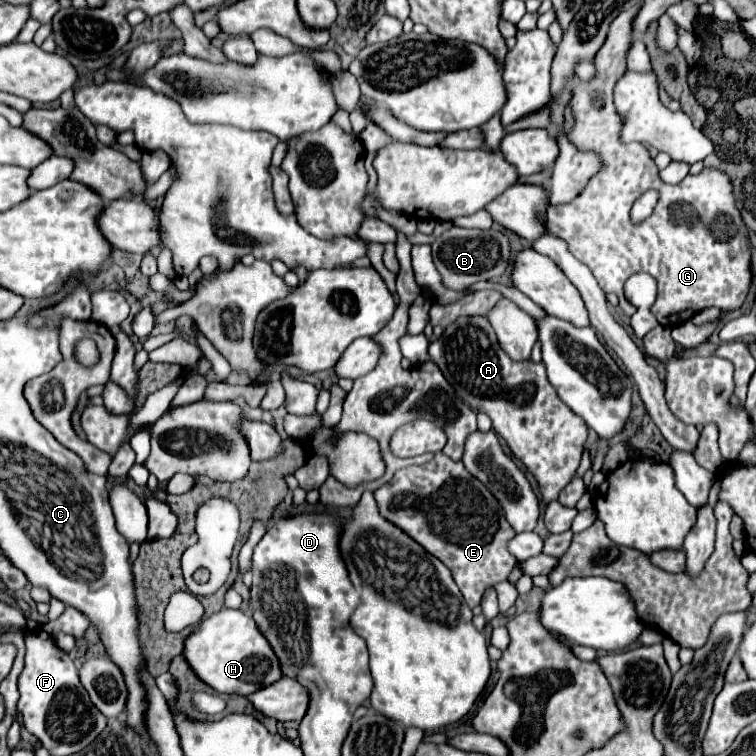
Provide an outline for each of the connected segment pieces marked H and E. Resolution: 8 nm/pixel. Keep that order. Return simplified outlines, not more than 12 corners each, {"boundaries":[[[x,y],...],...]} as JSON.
{"boundaries":[[[240,609],[184,639],[194,675],[250,695],[282,679],[278,657]],[[436,453],[374,497],[470,609],[516,557],[496,497]]]}

